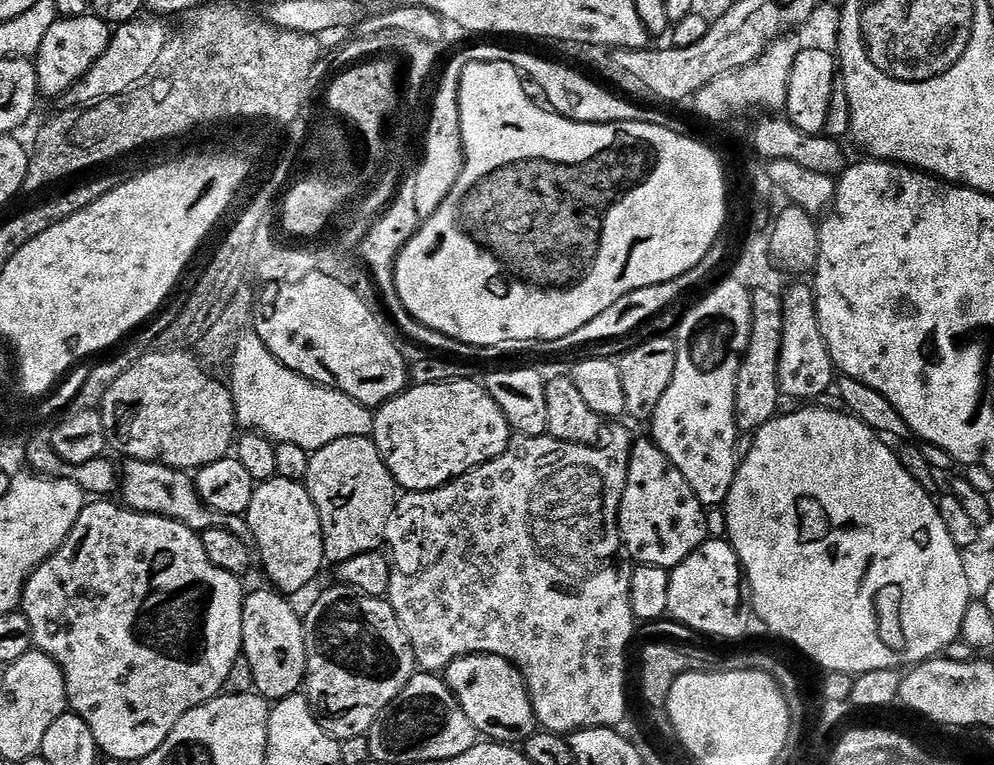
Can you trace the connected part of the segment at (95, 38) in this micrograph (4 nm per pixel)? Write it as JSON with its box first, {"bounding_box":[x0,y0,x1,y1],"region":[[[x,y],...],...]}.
{"bounding_box":[34,14,113,98],"region":[[[94,14],[86,16],[65,16],[58,18],[34,58],[36,77],[40,87],[40,96],[59,98],[66,90],[73,88],[106,52],[112,41],[113,29],[102,18]]]}

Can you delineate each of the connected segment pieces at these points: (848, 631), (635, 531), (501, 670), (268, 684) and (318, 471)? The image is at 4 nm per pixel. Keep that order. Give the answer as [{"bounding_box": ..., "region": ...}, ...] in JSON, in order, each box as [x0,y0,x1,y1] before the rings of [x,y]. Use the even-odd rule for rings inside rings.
[{"bounding_box":[722,406,973,678],"region":[[[804,406],[801,412],[788,412],[777,415],[775,420],[766,422],[751,437],[752,445],[748,453],[743,453],[739,461],[734,486],[724,500],[722,509],[728,527],[727,541],[738,554],[744,568],[746,587],[750,593],[750,608],[756,616],[776,636],[789,640],[800,652],[805,652],[816,664],[821,664],[828,674],[843,674],[855,678],[870,670],[907,669],[921,664],[923,660],[939,657],[950,646],[950,642],[960,639],[962,617],[966,615],[966,606],[971,604],[973,596],[966,584],[966,573],[963,570],[961,549],[954,546],[946,526],[942,522],[940,505],[933,493],[914,482],[906,474],[899,455],[891,452],[876,437],[876,432],[868,424],[848,416],[847,411],[831,412],[815,406]]]},{"bounding_box":[620,438,709,569],"region":[[[650,438],[633,439],[620,503],[620,543],[637,565],[674,569],[709,539],[705,505],[690,490],[678,466]]]},{"bounding_box":[446,654,537,746],"region":[[[494,654],[458,658],[446,670],[446,683],[481,737],[497,744],[520,746],[537,731],[536,715],[526,682],[517,668],[506,662],[506,658],[498,658]]]},{"bounding_box":[242,586,308,702],"region":[[[265,586],[244,597],[242,610],[242,655],[254,670],[255,691],[269,702],[295,696],[303,689],[308,674],[308,655],[301,613],[291,604],[287,595]]]},{"bounding_box":[306,436,398,566],"region":[[[366,436],[338,438],[311,453],[311,457],[306,487],[322,522],[325,561],[335,566],[350,558],[358,558],[358,554],[377,551],[385,543],[386,526],[390,522],[390,514],[394,514],[396,509],[398,485],[386,462],[382,462],[376,443]]]}]

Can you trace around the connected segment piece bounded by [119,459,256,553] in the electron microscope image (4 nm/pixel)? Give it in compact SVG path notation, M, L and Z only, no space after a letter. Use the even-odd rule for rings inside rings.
M125 459L123 463L119 491L124 492L122 500L127 507L142 514L165 516L174 522L182 522L182 526L186 526L198 534L211 528L230 530L230 534L235 534L245 544L246 550L256 552L254 530L249 526L247 519L234 514L222 514L218 510L206 506L206 502L202 502L202 498L198 494L195 479L187 471L145 460Z

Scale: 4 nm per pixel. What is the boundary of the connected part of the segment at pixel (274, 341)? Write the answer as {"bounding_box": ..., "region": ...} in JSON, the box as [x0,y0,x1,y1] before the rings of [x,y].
{"bounding_box":[254,272,410,410],"region":[[[314,272],[304,277],[297,285],[283,285],[276,301],[269,308],[257,311],[254,316],[254,330],[262,342],[290,370],[302,374],[307,380],[322,384],[325,388],[336,388],[359,404],[373,410],[404,391],[410,384],[410,365],[394,348],[393,342],[381,333],[374,314],[359,298],[359,292],[344,280],[335,280]]]}

